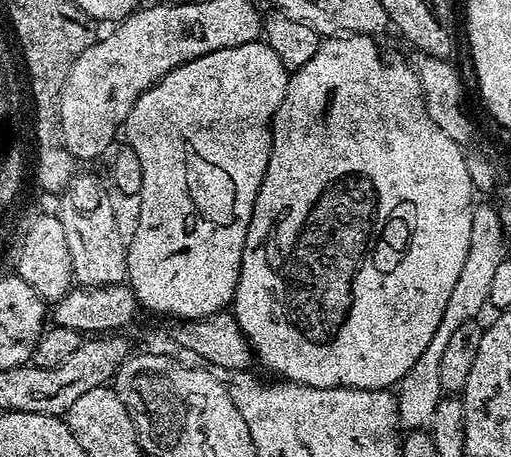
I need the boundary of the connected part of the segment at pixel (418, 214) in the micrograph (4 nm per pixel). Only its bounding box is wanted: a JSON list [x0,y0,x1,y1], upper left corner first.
[232,33,476,389]

